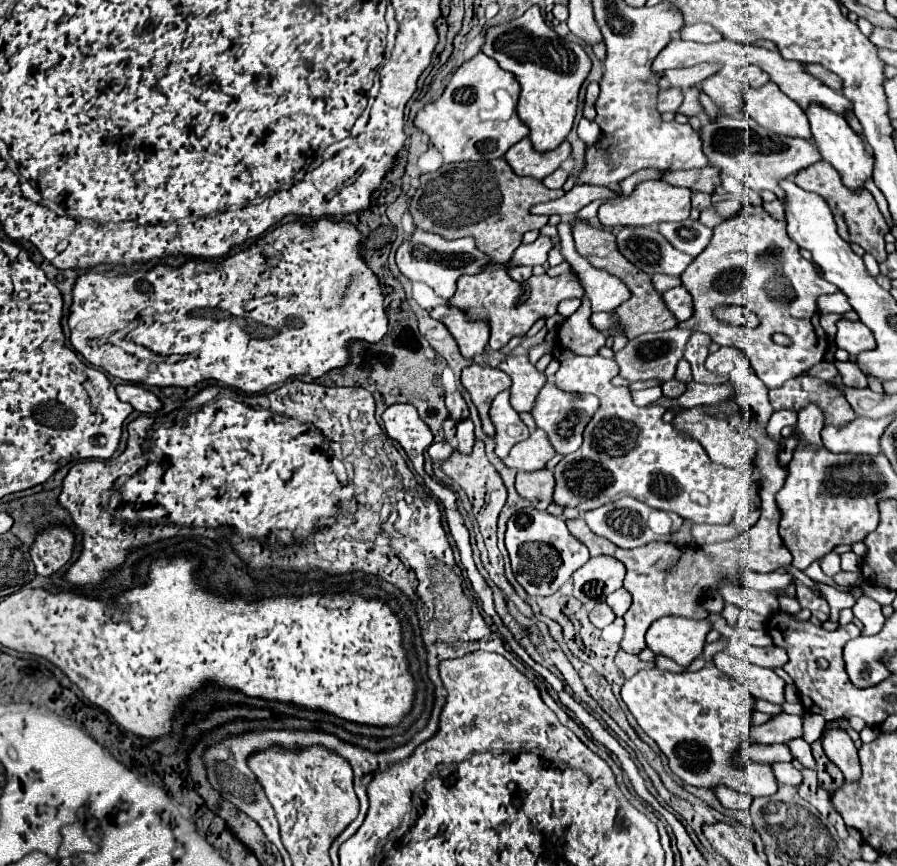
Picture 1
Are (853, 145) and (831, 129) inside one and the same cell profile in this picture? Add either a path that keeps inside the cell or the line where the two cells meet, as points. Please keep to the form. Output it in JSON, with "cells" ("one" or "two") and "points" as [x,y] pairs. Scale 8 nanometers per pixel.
{"cells":"one","points":[[848,138]]}

